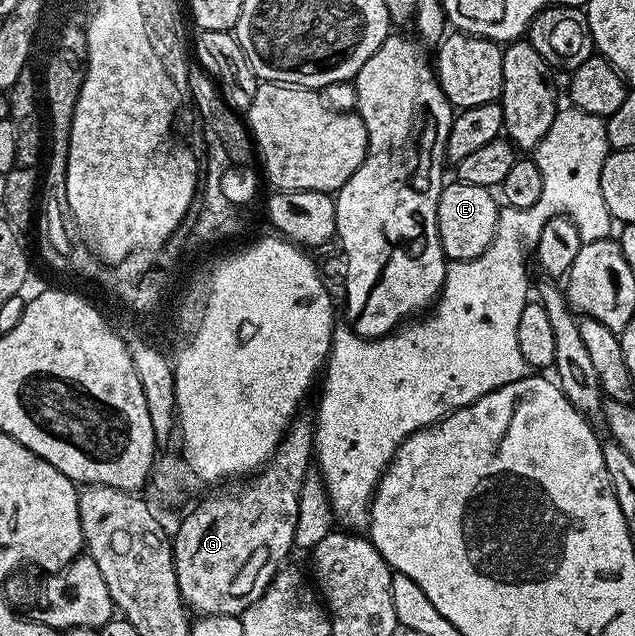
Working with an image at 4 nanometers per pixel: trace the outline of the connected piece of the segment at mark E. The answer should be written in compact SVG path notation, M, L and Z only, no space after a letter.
M449 180L438 199L438 235L445 257L449 261L478 259L478 255L482 255L494 239L500 210L497 194L493 190L474 187L474 183Z

